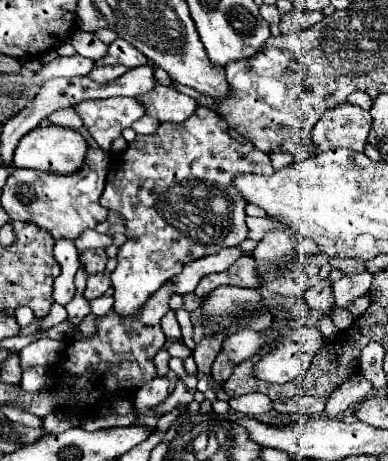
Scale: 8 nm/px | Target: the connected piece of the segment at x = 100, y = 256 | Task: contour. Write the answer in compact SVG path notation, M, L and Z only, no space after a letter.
M104 248L86 250L86 252L82 252L82 254L80 254L80 260L84 262L84 266L86 266L86 272L88 272L88 274L102 272L102 270L106 268L106 262L108 262Z

